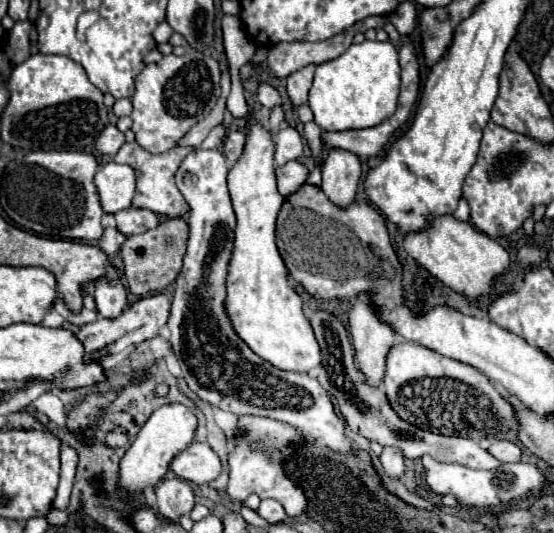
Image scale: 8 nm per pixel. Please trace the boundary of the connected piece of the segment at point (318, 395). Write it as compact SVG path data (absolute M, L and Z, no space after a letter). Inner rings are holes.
M219 149L191 151L177 175L177 187L189 203L189 243L183 269L175 281L169 329L171 345L179 357L183 379L199 399L235 415L261 415L293 425L337 453L351 453L353 445L337 417L329 393L315 377L275 369L255 355L235 333L225 311L227 267L233 253L237 217L227 191L227 161Z

